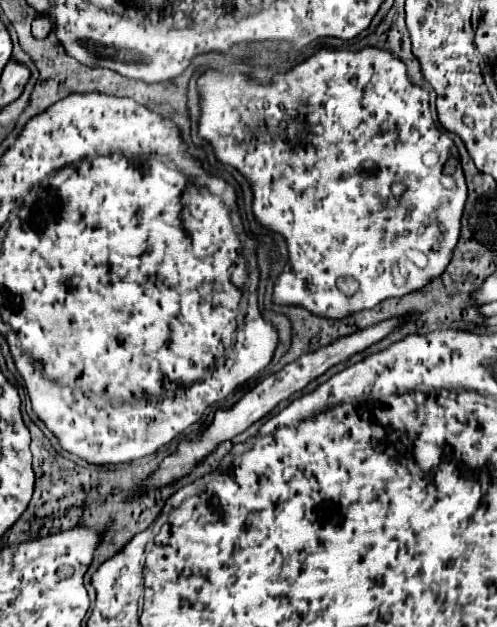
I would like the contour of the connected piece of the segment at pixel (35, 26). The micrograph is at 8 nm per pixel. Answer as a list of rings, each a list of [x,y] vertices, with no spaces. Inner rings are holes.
[[[38,17],[32,23],[32,35],[34,35],[34,39],[44,39],[50,33],[50,29],[52,29],[50,21],[44,19],[44,17]]]

